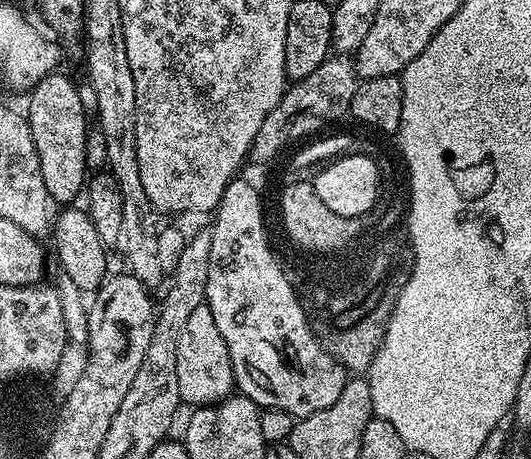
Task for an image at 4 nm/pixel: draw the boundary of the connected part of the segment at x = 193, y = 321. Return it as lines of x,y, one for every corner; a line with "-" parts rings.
200,306
184,321
184,329
178,333
176,349
176,381
180,385
180,400
183,404
205,405
218,403
235,390
234,370
228,357
228,345
216,326
207,307

